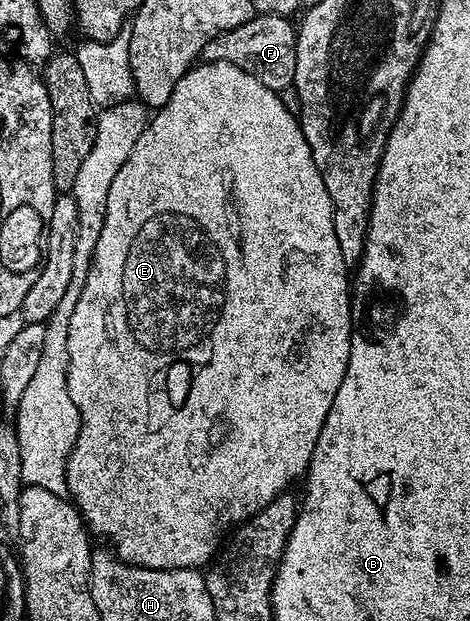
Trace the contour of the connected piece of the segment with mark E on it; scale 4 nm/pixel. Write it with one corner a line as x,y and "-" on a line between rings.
228,61
199,62
186,71
184,77
180,77
180,81
176,81
176,89
172,89
172,97
168,97
165,105
157,108
149,116
144,133
140,133
140,141
132,145
132,153
128,161
124,161
124,165
120,165
120,173
112,177
112,189
108,189
108,205
104,213
104,229
100,229
100,241
96,241
88,277
84,281
84,289
80,289
80,301
76,301
76,309
72,309
72,325
68,325
68,393
72,393
72,401
76,401
76,409
82,418
82,424
80,433
76,437
76,445
68,457
66,489
74,506
82,514
87,532
94,537
103,535
111,543
107,544
113,548
119,559
123,559
125,563
133,563
136,567
205,568
217,556
224,540
238,524
252,518
257,511
264,509
264,505
268,505
278,495
289,492
290,483
296,482
297,479
299,482
305,476
306,469
310,466
312,449
316,449
316,441
320,437
320,429
324,429
328,409
332,409
336,389
340,389
340,381
344,381
353,332
352,279
348,274
344,253
340,253
340,241
336,241
332,197
328,197
324,177
320,177
320,169
316,169
316,161
312,161
312,149
302,132
299,116
288,113
288,109
284,109
284,101
280,101
278,92
268,89
268,85
264,85
244,69

